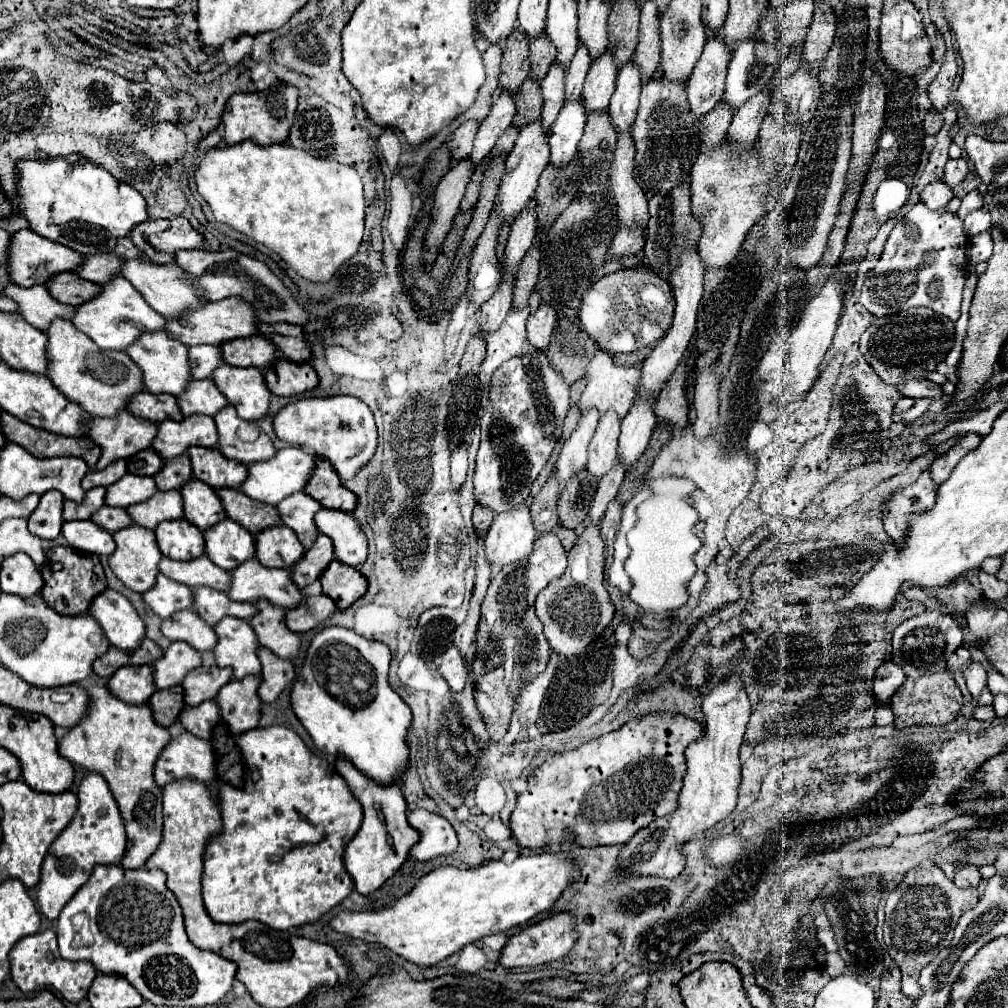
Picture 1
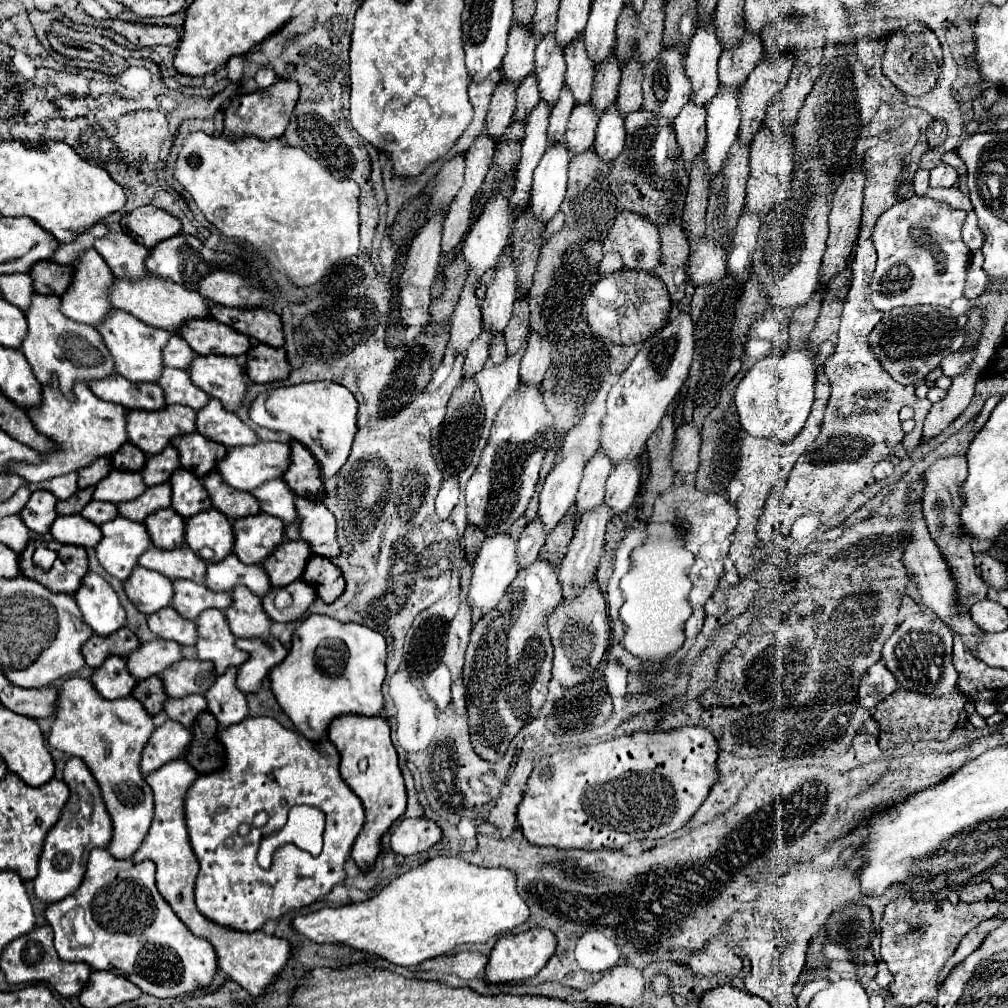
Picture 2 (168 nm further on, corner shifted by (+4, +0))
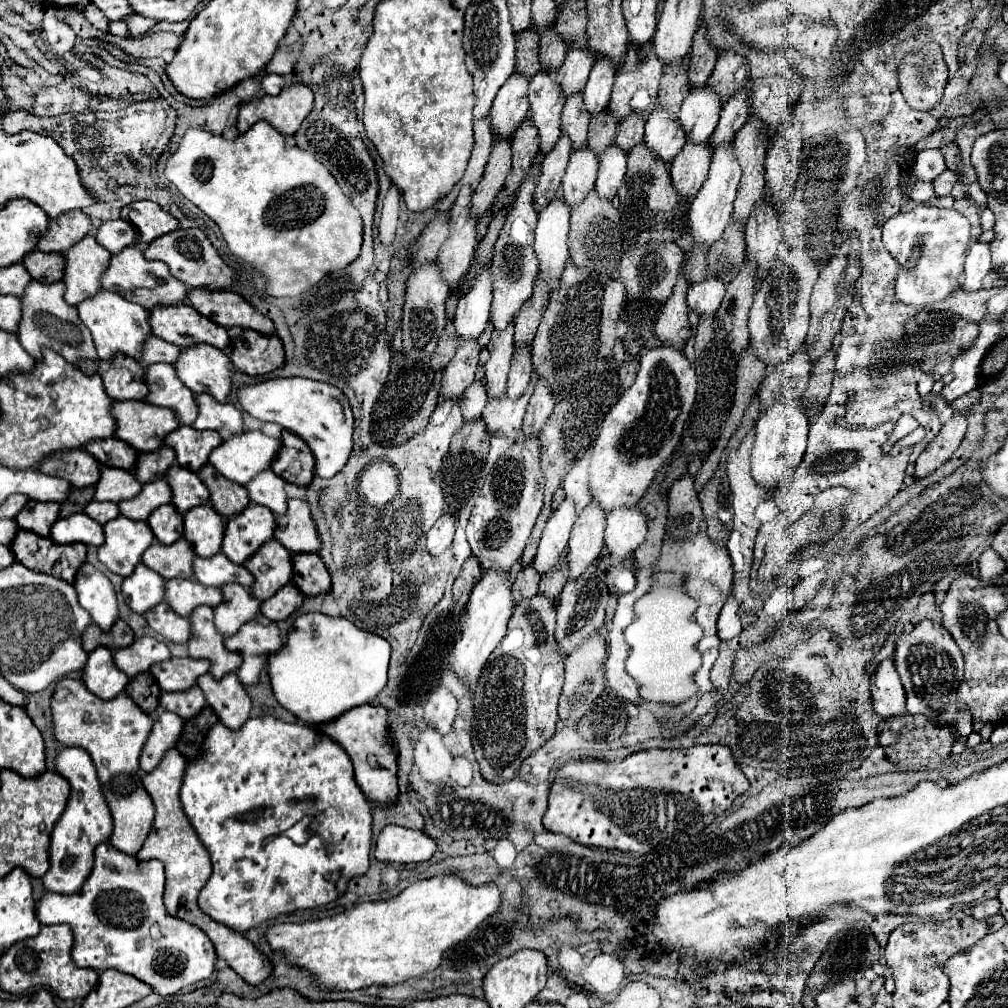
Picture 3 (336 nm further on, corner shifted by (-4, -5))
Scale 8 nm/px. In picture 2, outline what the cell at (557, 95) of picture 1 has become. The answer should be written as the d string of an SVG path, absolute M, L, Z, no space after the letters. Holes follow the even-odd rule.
M541 100L537 104L537 108L533 108L533 112L529 114L527 128L525 128L525 142L521 148L521 160L517 164L515 192L511 196L511 204L515 206L515 214L519 214L521 208L527 206L527 202L529 202L533 170L539 164L539 160L549 144L549 136L547 136L549 112L551 112L549 104L545 104L545 100Z

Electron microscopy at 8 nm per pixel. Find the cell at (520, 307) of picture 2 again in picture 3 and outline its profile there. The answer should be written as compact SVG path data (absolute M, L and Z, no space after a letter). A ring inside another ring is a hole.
M517 349L511 361L511 371L509 371L509 381L507 381L507 397L509 399L519 399L531 379L531 349Z

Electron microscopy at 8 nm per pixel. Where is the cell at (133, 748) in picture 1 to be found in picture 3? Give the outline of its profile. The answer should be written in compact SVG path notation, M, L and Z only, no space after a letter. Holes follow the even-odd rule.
M71 677L61 679L55 687L51 699L51 719L57 741L67 747L87 749L97 767L101 789L113 815L113 833L109 843L123 853L135 855L145 843L155 817L153 801L139 779L139 753L149 737L153 719L145 711L137 709L125 693L103 701L95 697L83 681Z

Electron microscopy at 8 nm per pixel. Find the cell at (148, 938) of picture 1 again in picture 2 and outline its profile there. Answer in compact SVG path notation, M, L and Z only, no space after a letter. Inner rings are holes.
M93 850L83 884L71 896L51 904L45 910L45 918L55 930L55 950L61 960L85 962L93 970L117 970L141 992L155 998L177 998L193 994L197 988L207 988L219 968L213 946L193 936L159 894L155 886L155 864L151 860L135 864L129 860L115 860L107 850Z

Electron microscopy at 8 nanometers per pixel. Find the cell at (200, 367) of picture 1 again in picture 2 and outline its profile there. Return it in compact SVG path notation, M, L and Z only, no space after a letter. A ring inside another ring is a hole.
M171 336L169 344L163 350L163 362L165 362L165 366L189 370L189 364L191 364L193 358L197 358L197 354L193 352L193 348L189 348L189 344L183 338Z

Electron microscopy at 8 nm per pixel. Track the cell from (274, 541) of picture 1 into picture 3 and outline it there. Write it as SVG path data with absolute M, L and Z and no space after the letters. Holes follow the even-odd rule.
M247 505L241 513L229 517L225 521L225 533L223 533L223 547L221 551L235 563L243 563L245 559L249 559L249 555L253 555L265 541L273 539L273 531L275 531L275 517L269 509L265 509L263 505Z

